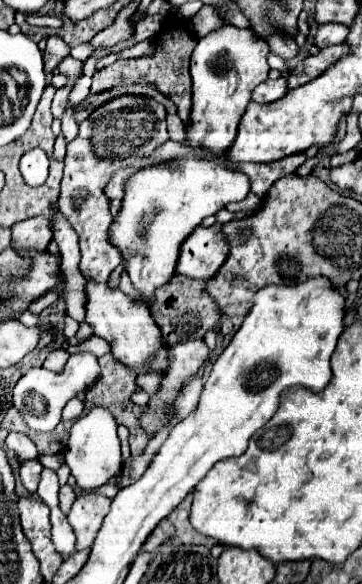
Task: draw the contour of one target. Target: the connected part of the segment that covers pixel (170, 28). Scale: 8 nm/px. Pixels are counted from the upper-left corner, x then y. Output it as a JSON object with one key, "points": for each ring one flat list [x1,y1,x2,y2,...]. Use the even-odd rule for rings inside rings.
{"points":[[167,18,167,24,163,26,163,32,155,36,155,54,143,56,137,60,117,60,113,66,107,66,99,70,99,74,93,76,91,92,101,92,105,88,117,86,121,78,129,80,149,80,157,84,157,90,161,90,165,96,169,96,175,106,181,112,183,122,191,122,191,76,189,76,189,58,195,48,195,38,189,34,185,20,179,18]]}

